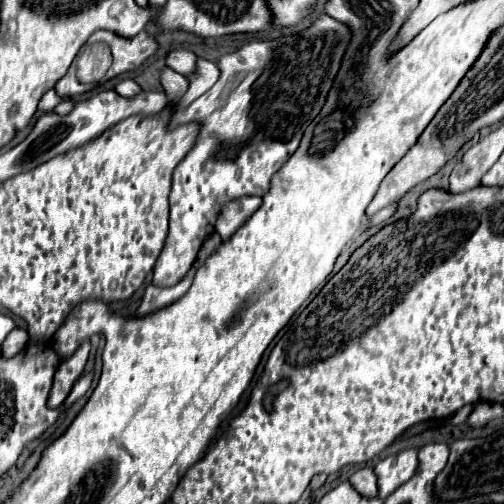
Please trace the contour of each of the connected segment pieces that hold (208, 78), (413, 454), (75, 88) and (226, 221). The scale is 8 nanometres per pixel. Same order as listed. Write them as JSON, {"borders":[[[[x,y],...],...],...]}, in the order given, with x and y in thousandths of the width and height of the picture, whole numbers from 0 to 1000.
{"borders":[[[[395,115],[395,121],[391,121],[391,141],[371,153],[371,157],[375,157],[375,181],[371,181],[367,192],[347,208],[347,216],[371,212],[371,204],[383,204],[395,188],[411,185],[411,181],[431,165],[435,151],[437,139],[429,125]]],[[[800,891],[784,903],[756,911],[744,923],[744,938],[752,946],[752,986],[772,986],[788,966],[808,958],[827,935],[827,891]]],[[[141,129],[141,137],[133,141],[133,149],[109,169],[109,181],[113,188],[121,192],[161,192],[165,185],[181,181],[185,169],[165,169],[149,157],[149,129]]],[[[478,391],[442,407],[427,442],[427,462],[435,462],[438,474],[454,474],[514,415],[518,403],[518,391]]]]}

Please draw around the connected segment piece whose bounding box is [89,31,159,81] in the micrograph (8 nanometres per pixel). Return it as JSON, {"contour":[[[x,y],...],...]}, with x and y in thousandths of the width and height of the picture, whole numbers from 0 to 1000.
{"contour":[[[192,62],[177,77],[181,77],[181,85],[212,85],[216,93],[224,93],[220,105],[228,109],[228,125],[212,141],[208,161],[216,161],[240,145],[268,141],[272,133],[280,133],[296,113],[304,113],[315,101],[315,85],[292,62],[280,62],[264,77],[244,77],[220,62]]]}

